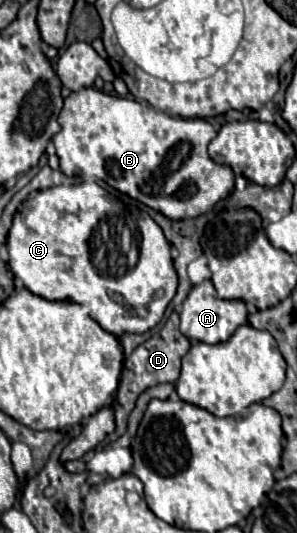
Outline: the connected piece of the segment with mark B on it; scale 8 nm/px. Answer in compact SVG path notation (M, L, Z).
M88 87L70 93L64 99L58 123L62 129L52 137L52 143L56 145L60 169L68 177L78 175L84 179L106 181L110 187L118 189L120 193L138 199L140 203L160 211L170 219L188 219L206 213L234 189L232 169L228 165L214 163L208 155L208 143L216 137L216 131L204 119L170 117L150 107L148 103L118 95L106 95L98 89Z

